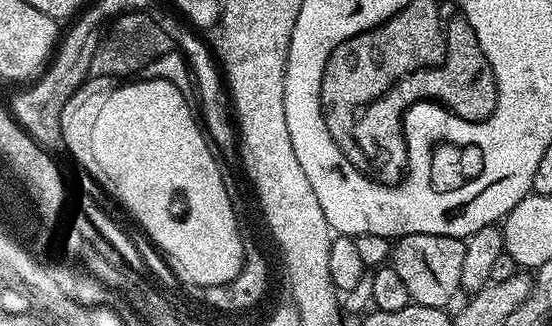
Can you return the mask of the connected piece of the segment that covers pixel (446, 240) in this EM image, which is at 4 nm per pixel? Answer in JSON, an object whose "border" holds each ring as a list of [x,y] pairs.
{"border":[[[408,234],[399,236],[392,244],[392,266],[396,274],[408,289],[411,301],[420,306],[432,306],[433,308],[446,308],[454,300],[454,295],[459,295],[462,283],[460,273],[464,267],[465,239],[456,236],[441,236],[440,234]]]}

